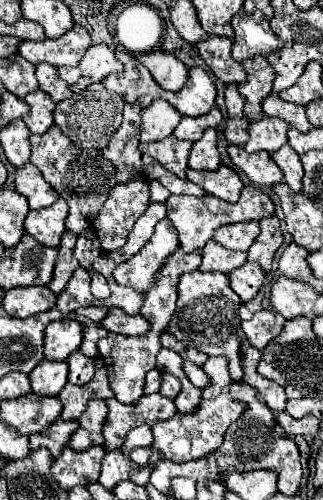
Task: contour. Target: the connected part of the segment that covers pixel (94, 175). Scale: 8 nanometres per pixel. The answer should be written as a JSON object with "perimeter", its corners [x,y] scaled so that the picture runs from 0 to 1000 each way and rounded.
{"perimeter":[[[161,250],[155,262],[136,270],[99,270],[93,282],[99,282],[93,326],[124,338],[130,354],[217,410],[217,422],[204,434],[204,458],[229,470],[248,470],[254,458],[266,458],[266,450],[285,454],[285,442],[303,434],[341,382],[365,366],[353,330],[341,330],[341,322],[322,318],[316,302],[241,298],[241,290],[229,290],[173,250]]]}

